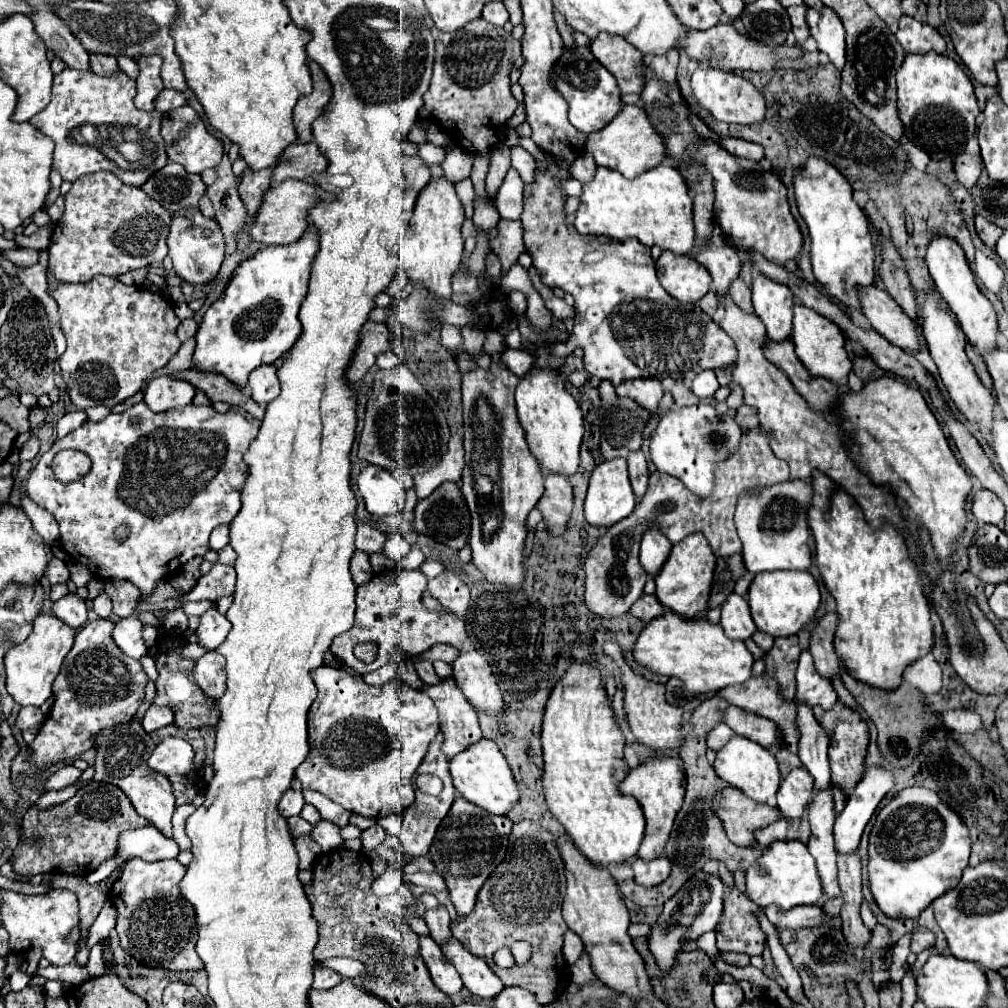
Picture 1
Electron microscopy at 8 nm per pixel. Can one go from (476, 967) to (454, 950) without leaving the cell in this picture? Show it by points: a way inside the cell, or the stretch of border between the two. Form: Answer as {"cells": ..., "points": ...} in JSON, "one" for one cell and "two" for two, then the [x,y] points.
{"cells":"one","points":[[466,957]]}

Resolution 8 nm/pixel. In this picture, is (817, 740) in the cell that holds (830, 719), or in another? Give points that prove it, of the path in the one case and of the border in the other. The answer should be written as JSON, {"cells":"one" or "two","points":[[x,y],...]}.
{"cells":"two","points":[[813,707],[814,716],[818,719],[818,722],[822,725],[830,739],[828,754],[831,768],[831,783]]}

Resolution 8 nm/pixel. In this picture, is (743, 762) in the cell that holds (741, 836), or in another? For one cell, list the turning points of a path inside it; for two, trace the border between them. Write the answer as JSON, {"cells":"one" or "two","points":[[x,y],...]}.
{"cells":"two","points":[[729,785],[741,790],[754,802],[772,804]]}

